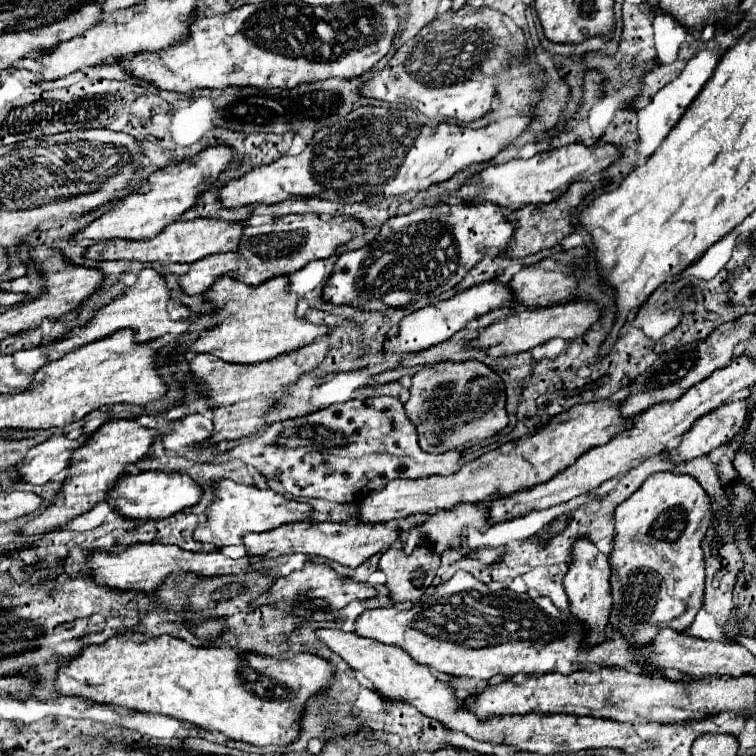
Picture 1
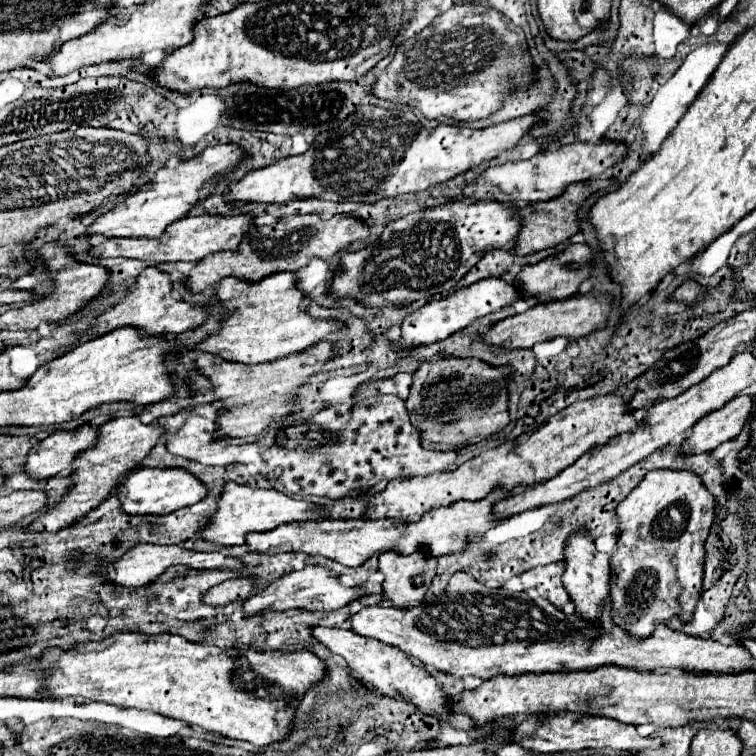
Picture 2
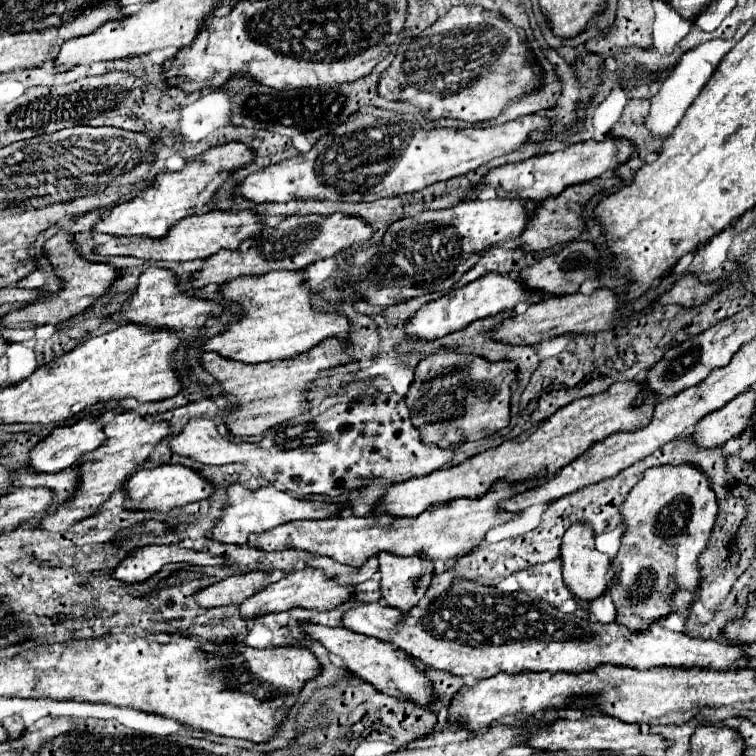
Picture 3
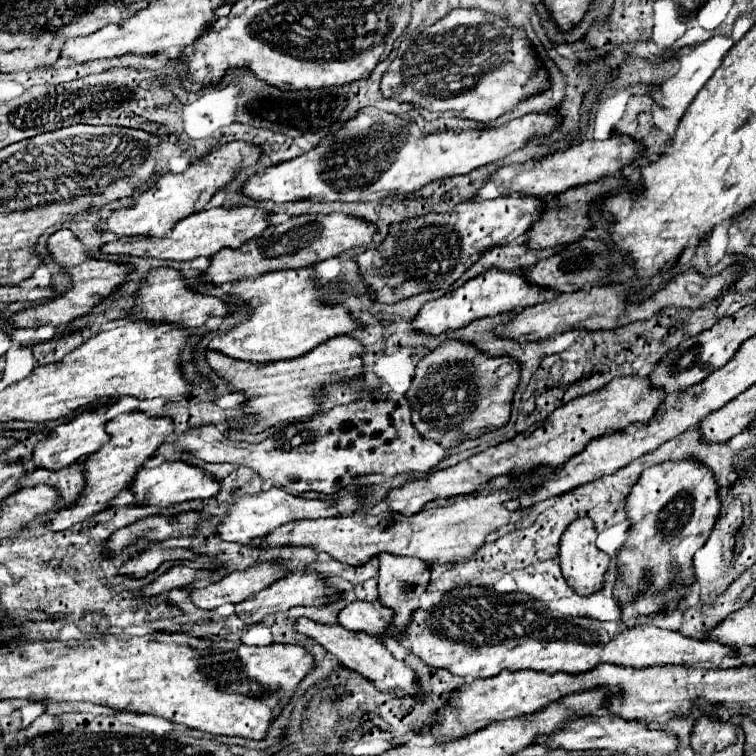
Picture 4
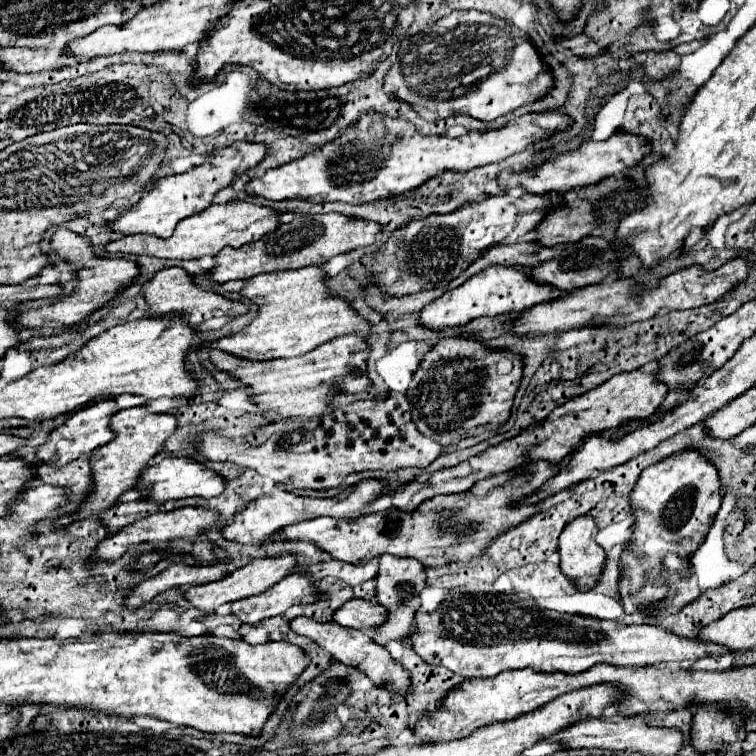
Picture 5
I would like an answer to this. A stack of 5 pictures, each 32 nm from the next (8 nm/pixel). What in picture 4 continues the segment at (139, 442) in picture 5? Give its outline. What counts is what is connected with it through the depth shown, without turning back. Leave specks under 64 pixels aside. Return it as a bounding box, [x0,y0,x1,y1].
[48,410,174,530]

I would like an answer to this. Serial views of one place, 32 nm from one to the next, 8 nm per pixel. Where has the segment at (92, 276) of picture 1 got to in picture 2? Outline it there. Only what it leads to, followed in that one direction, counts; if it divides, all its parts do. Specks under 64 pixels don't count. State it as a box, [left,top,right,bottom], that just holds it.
[14,238,110,330]

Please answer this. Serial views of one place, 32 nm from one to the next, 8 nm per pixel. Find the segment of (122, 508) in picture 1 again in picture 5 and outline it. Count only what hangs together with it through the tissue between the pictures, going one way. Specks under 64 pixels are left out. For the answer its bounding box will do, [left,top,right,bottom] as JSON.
[138,456,228,504]

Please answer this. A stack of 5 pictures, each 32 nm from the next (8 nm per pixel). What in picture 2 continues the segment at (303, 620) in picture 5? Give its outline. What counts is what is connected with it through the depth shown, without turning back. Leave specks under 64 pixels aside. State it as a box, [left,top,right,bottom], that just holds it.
[312,626,448,716]

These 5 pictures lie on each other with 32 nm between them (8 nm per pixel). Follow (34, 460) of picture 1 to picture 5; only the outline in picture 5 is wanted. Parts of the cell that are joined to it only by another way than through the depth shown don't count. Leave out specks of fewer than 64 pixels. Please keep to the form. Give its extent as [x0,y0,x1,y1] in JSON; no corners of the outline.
[38,398,116,466]

